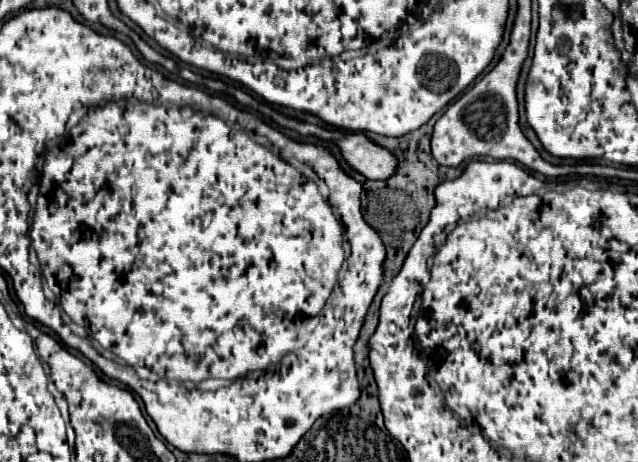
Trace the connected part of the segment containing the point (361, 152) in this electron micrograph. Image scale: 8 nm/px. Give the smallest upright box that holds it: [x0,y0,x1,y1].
[337,132,397,180]

